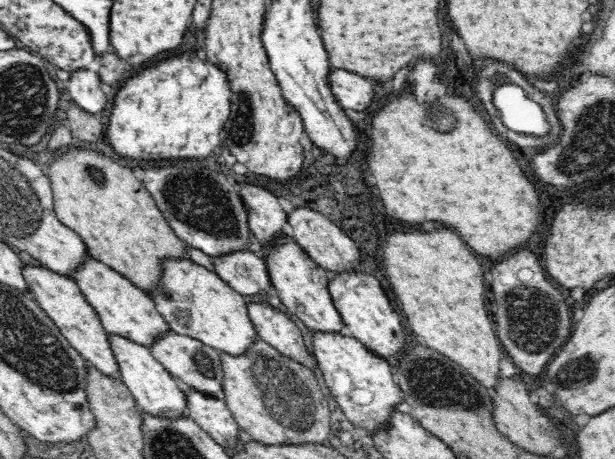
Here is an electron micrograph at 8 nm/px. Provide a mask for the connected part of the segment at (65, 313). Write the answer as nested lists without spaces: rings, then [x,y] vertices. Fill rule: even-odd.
[[[25,257],[24,262],[26,264],[23,267],[23,278],[27,282],[29,292],[34,296],[34,301],[59,328],[65,339],[68,339],[69,343],[84,357],[84,361],[93,364],[101,373],[111,377],[121,377],[115,354],[111,351],[109,333],[103,328],[97,312],[87,303],[75,281],[70,277],[53,273],[29,258]]]

